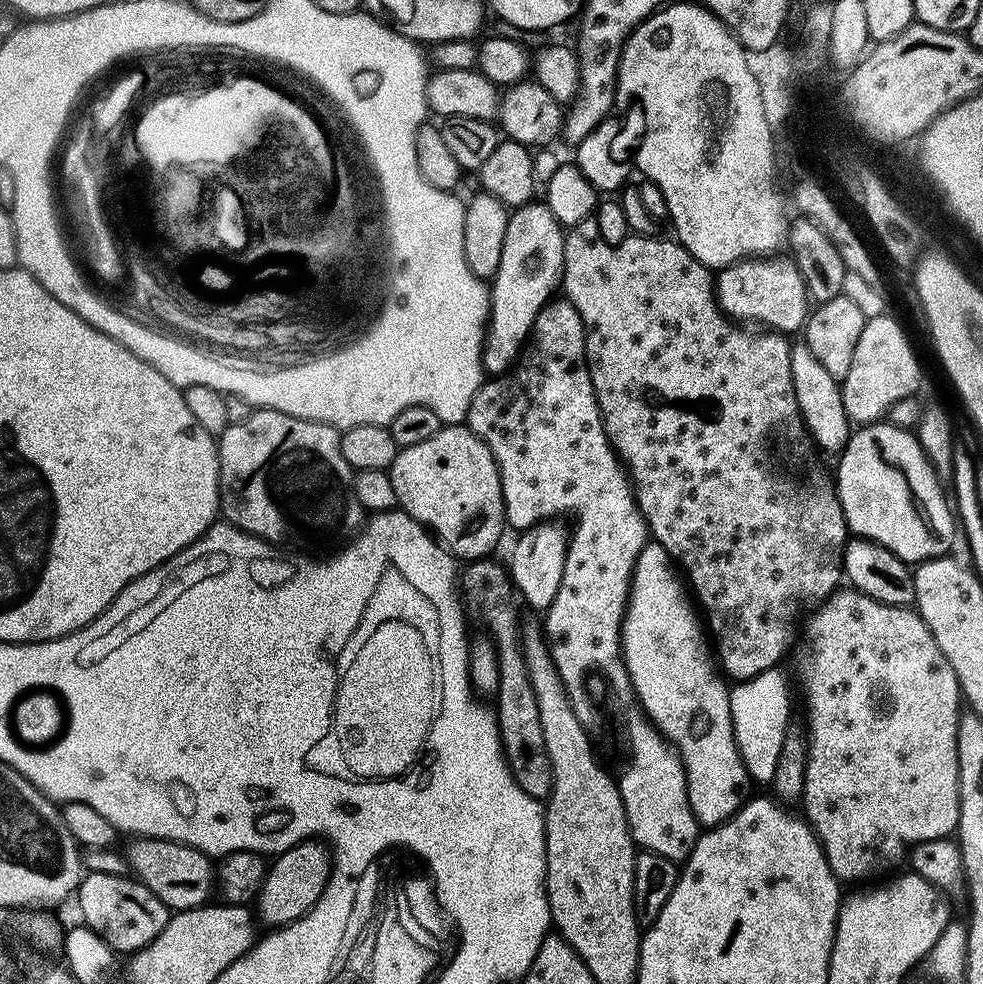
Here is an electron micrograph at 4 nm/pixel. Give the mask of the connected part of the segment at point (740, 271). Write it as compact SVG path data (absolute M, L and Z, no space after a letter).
M745 258L715 273L716 301L725 316L736 322L753 320L777 334L799 333L810 315L808 291L791 259Z

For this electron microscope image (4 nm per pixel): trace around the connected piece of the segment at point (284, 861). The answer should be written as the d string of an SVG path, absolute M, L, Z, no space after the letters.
M313 838L295 844L273 860L276 861L267 865L264 881L254 900L254 908L259 919L269 924L269 929L279 930L285 924L305 916L314 906L314 902L322 898L322 890L326 890L332 873L332 854L327 843Z

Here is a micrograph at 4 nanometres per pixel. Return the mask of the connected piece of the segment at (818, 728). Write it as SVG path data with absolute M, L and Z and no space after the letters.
M837 590L823 601L819 606L811 609L812 617L808 620L808 625L803 625L802 636L808 639L808 657L804 660L804 704L808 707L808 724L806 723L806 739L808 741L808 757L806 758L806 772L804 774L804 799L802 801L803 815L809 824L812 825L812 831L820 840L822 850L826 854L826 862L830 870L836 875L837 880L847 882L847 880L864 880L867 876L876 876L879 872L884 872L887 868L892 868L900 859L902 861L906 856L906 849L918 843L924 843L927 840L943 841L943 836L948 836L957 831L960 822L960 783L958 782L958 750L956 749L956 722L959 719L962 710L962 697L959 688L958 678L954 670L951 669L950 662L941 654L936 645L934 634L926 626L926 622L920 617L920 613L911 607L900 607L898 605L886 605L882 601L876 601L866 594L855 590Z

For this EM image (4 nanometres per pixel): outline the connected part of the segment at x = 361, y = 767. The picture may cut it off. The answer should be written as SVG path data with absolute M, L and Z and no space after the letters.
M359 650L353 651L352 659L347 661L343 665L342 671L338 676L338 683L336 685L336 701L332 703L332 718L329 723L329 728L332 730L332 736L328 736L328 740L324 740L324 744L318 742L320 746L320 760L316 760L316 768L320 768L320 772L325 772L326 774L330 774L334 778L346 778L347 780L391 780L393 778L400 778L405 775L413 766L408 762L408 752L412 752L412 748L416 747L416 744L420 746L423 745L423 742L420 740L420 736L426 738L428 735L424 733L424 728L427 728L429 731L433 731L434 728L434 713L438 708L438 668L434 661L431 660L429 656L388 656L384 653L383 650L377 650L377 652L359 652Z

